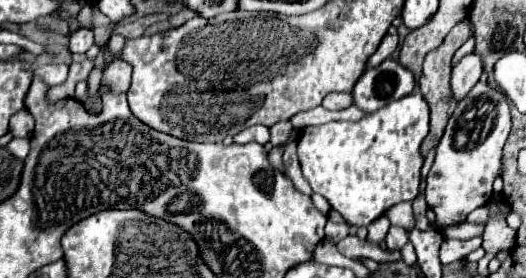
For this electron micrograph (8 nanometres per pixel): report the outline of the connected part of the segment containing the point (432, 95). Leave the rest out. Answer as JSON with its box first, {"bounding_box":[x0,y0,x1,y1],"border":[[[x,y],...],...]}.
{"bounding_box":[419,23,469,155],"border":[[[459,23],[459,25],[455,25],[455,27],[447,33],[447,37],[443,39],[443,43],[441,43],[437,49],[433,49],[433,51],[429,51],[429,53],[425,55],[423,73],[421,73],[421,77],[419,77],[419,89],[421,89],[421,93],[423,93],[423,97],[427,99],[429,109],[431,109],[431,129],[429,129],[427,139],[423,139],[423,145],[421,145],[421,153],[423,153],[423,155],[427,155],[427,151],[439,143],[439,139],[441,139],[441,135],[443,135],[443,129],[445,129],[445,125],[447,125],[451,113],[455,111],[457,101],[455,101],[455,97],[453,97],[453,93],[451,93],[451,83],[449,83],[449,79],[451,79],[451,59],[453,59],[455,51],[467,41],[467,35],[469,35],[469,23]]]}

